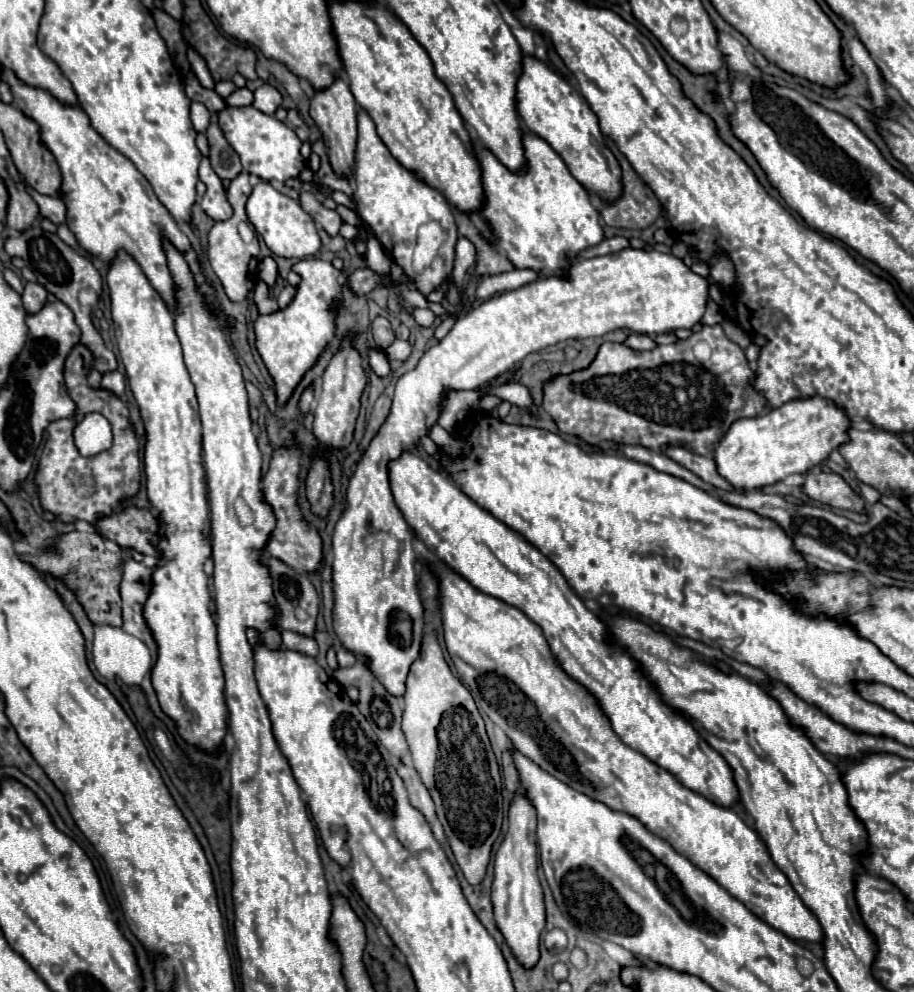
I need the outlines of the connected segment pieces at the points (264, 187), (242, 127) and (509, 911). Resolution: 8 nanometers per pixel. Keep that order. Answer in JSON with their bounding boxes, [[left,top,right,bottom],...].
[[246,182,322,260],[218,106,304,182],[492,794,546,968]]

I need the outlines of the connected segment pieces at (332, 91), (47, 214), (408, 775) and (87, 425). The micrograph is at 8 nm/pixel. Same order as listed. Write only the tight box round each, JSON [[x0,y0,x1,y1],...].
[[310,80,356,180],[28,186,66,224],[398,766,436,826],[74,414,112,456]]

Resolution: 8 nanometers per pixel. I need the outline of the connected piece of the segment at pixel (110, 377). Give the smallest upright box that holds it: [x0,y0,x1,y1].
[100,370,126,396]

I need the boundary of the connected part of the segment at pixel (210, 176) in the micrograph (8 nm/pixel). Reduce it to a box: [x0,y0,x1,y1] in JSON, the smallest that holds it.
[200,158,232,222]

